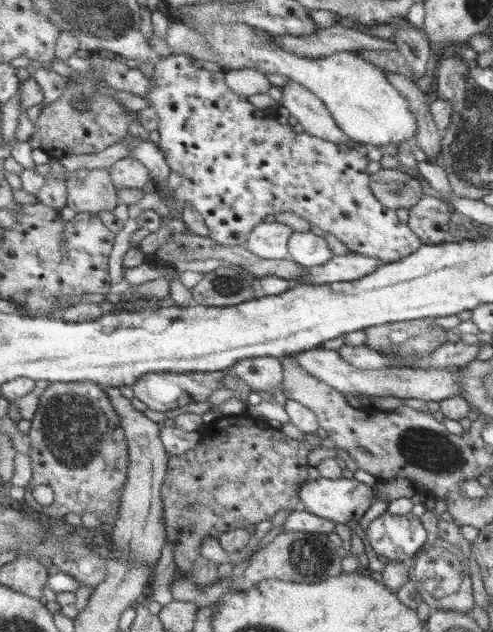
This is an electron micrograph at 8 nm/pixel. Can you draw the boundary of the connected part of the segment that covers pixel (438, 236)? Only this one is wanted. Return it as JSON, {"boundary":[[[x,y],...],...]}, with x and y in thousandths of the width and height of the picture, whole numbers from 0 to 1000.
{"boundary":[[[860,309],[828,332],[826,356],[834,366],[866,388],[901,384],[909,373],[913,351],[911,323],[888,313]]]}

